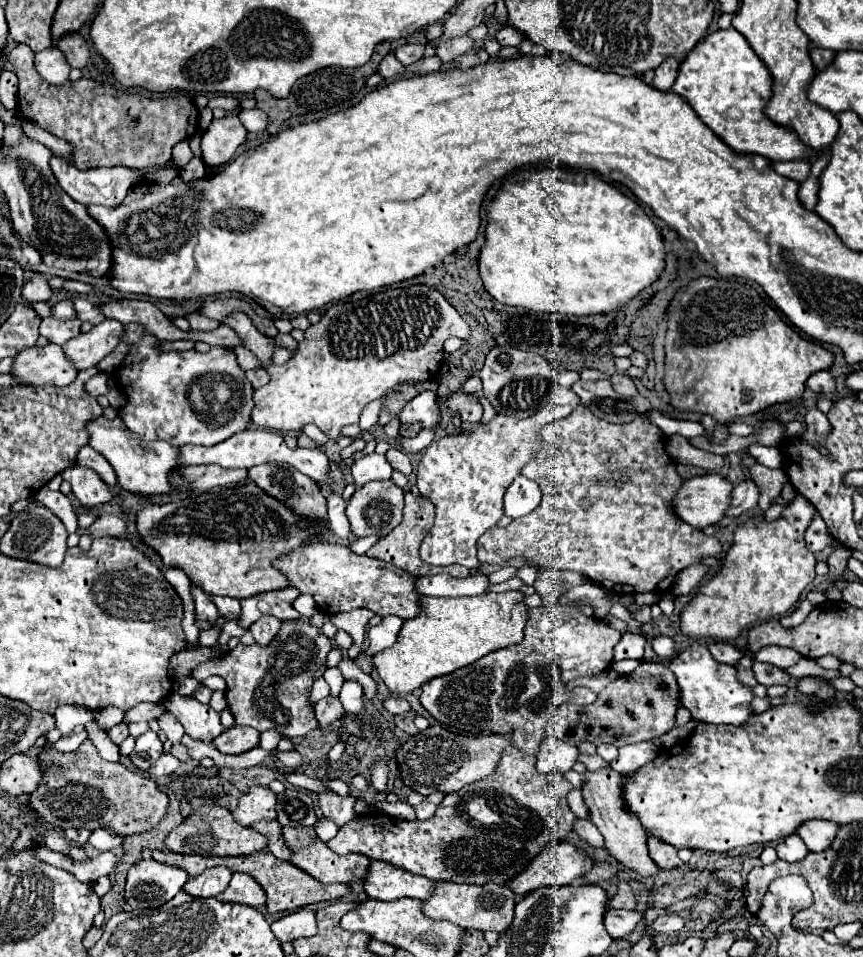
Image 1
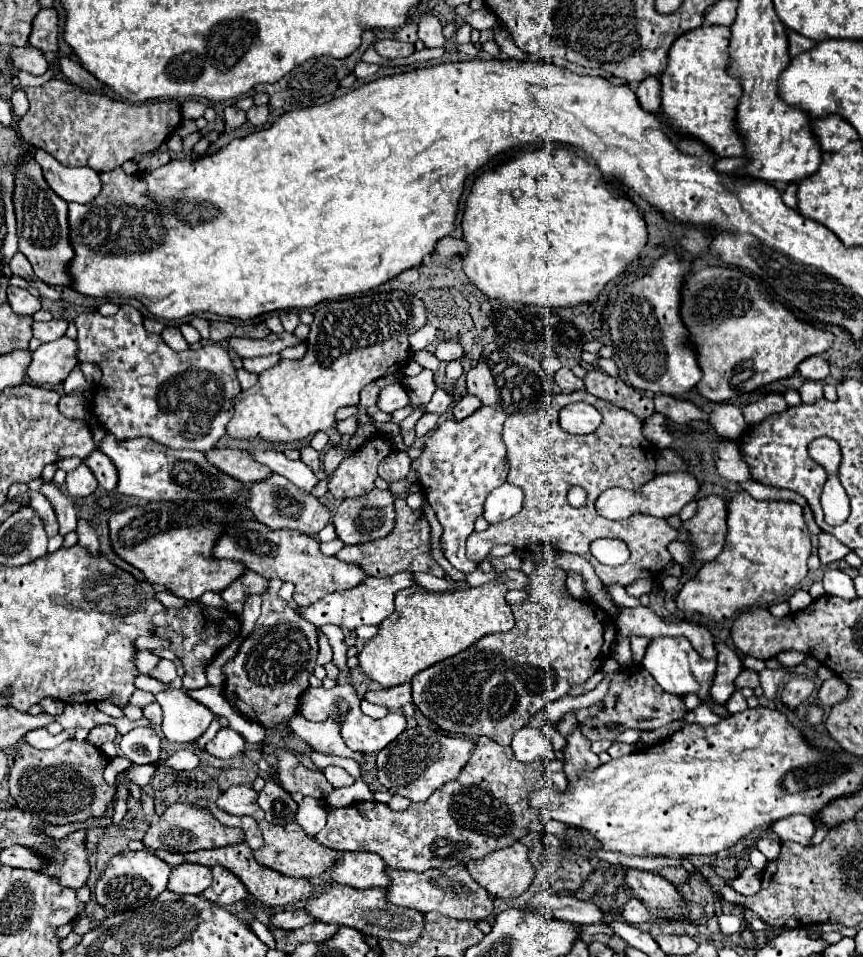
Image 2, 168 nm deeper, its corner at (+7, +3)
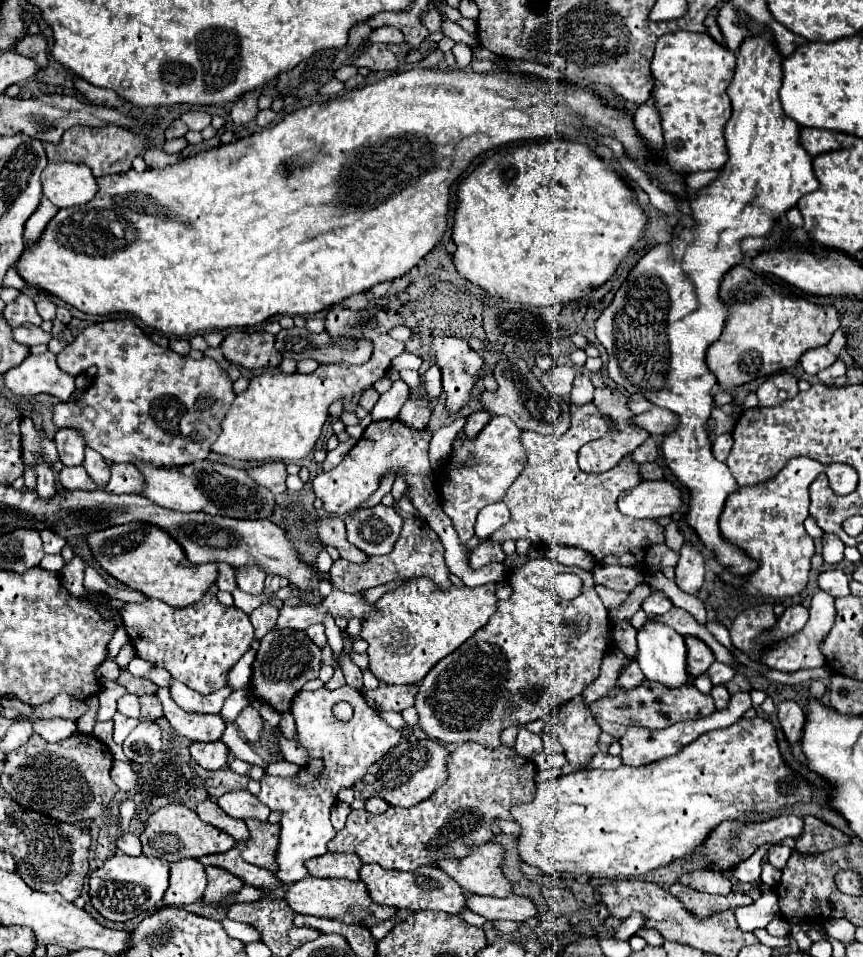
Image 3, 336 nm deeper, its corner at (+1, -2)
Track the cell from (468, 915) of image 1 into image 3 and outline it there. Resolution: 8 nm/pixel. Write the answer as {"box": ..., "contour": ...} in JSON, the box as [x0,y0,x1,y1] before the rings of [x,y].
{"box":[360,864,466,916],"contour":[[[364,864],[360,870],[360,880],[368,884],[368,892],[374,902],[406,908],[412,912],[418,910],[438,910],[460,916],[466,910],[466,896],[460,884],[454,878],[446,876],[438,866],[422,866],[414,872],[398,872],[398,870],[384,870],[378,864]]]}

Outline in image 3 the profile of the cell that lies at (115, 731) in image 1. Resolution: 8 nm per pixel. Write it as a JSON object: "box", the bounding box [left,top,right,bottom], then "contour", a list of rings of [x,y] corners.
{"box":[94,720,112,744],"contour":[[[108,720],[108,722],[96,722],[96,726],[94,726],[94,736],[98,738],[98,740],[102,740],[102,744],[108,744],[108,742],[112,742],[112,720]]]}

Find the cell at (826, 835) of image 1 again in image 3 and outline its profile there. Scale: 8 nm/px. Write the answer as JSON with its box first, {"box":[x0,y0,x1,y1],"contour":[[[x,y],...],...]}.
{"box":[692,814,804,870],"contour":[[[782,814],[774,820],[768,820],[768,822],[758,822],[758,824],[740,824],[738,820],[728,820],[728,822],[722,822],[720,828],[716,828],[706,844],[696,850],[692,856],[698,856],[698,854],[704,854],[710,862],[712,862],[712,868],[714,870],[728,870],[732,866],[736,866],[738,862],[746,860],[750,854],[754,854],[762,844],[766,842],[780,842],[782,838],[798,838],[802,834],[802,828],[804,828],[804,820],[794,816],[794,814]]]}

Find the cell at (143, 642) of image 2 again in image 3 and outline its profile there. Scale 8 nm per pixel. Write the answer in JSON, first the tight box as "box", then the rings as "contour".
{"box":[116,642,138,668],"contour":[[[128,642],[128,644],[124,644],[122,646],[122,650],[118,652],[118,656],[116,656],[116,662],[118,662],[118,666],[120,668],[126,668],[128,666],[128,662],[132,660],[132,658],[136,658],[138,654],[136,654],[136,648]]]}

